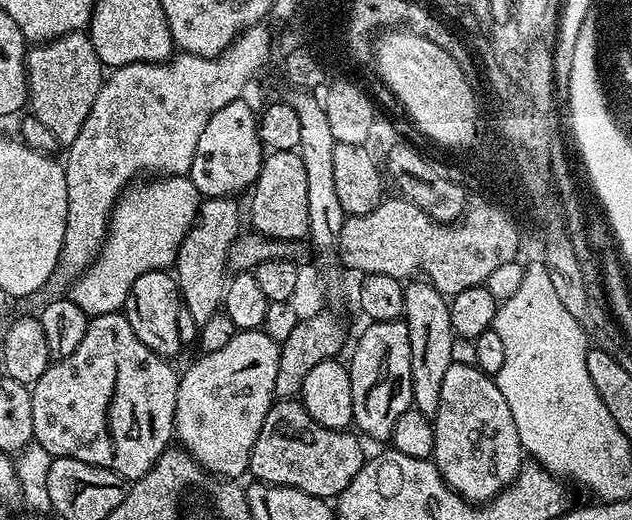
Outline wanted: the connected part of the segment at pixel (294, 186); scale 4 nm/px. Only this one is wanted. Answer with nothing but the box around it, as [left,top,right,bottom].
[251,150,309,242]

